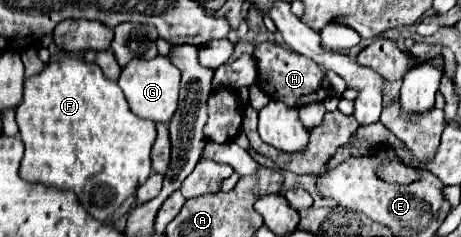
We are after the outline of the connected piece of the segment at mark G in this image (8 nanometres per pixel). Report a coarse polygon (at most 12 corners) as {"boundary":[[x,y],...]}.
{"boundary":[[168,57],[134,59],[118,79],[134,115],[168,123],[180,71]]}

